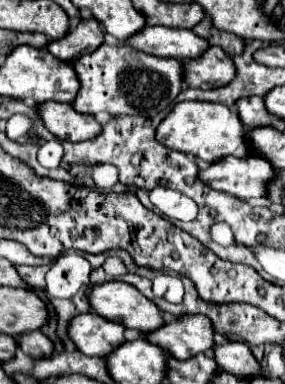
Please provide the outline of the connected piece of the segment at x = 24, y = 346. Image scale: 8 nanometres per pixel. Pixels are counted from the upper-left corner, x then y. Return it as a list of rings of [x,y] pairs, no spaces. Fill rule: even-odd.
[[[36,330],[36,332],[28,332],[28,334],[20,334],[20,338],[18,338],[18,348],[26,354],[26,356],[30,356],[30,358],[48,358],[50,354],[52,354],[52,342],[40,332],[40,330]]]

